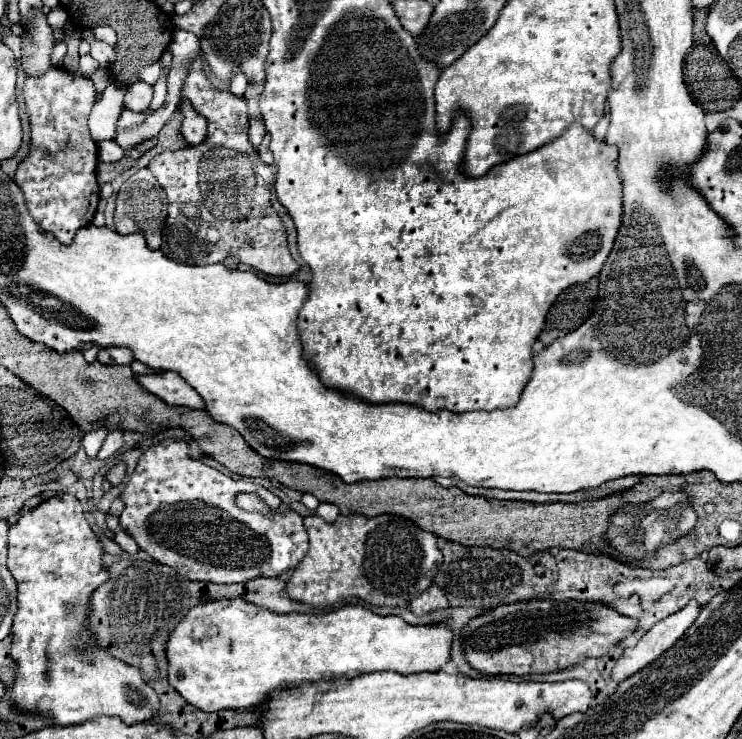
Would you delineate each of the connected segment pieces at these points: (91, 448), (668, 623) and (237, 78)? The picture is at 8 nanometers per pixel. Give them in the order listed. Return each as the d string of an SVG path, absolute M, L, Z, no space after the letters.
M96 429L94 433L86 433L84 439L82 439L82 447L84 447L86 455L88 457L96 457L100 447L102 447L102 443L104 443L104 439L106 439L106 431L104 429Z
M690 601L686 609L680 609L678 613L658 621L648 633L644 633L644 637L634 647L628 647L618 659L610 675L612 685L618 687L624 677L638 673L638 669L644 669L646 665L650 665L650 661L658 659L666 649L670 649L670 645L674 645L678 637L682 637L682 633L686 633L686 629L696 621L698 613L698 603Z
M234 73L234 77L230 79L230 91L232 91L234 95L242 97L242 95L244 95L244 91L246 91L246 87L248 87L246 75L244 75L244 73Z

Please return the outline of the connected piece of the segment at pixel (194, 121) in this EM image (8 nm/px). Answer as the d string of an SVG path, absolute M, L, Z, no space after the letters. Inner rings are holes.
M182 103L180 105L182 113L184 113L184 121L180 125L180 133L182 133L182 139L188 143L188 145L200 145L206 137L206 129L208 129L208 121L198 115L188 103Z

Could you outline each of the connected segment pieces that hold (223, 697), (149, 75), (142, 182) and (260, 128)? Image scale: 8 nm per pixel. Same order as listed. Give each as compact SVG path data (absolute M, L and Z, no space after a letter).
M246 599L204 601L190 609L182 623L170 633L166 643L168 681L170 685L196 709L222 711L222 709L258 709L272 689L280 685L300 685L304 681L358 677L372 671L398 671L404 675L438 671L450 661L452 631L446 625L414 627L396 615L376 615L362 605L342 605L318 615L306 613L274 613L256 607Z
M158 63L146 65L146 67L142 69L142 73L138 75L138 79L142 79L142 81L148 83L148 85L154 85L154 81L158 79L158 73L160 73L160 65L158 65Z
M138 169L130 179L122 183L116 199L116 213L114 213L114 225L120 235L142 233L150 249L160 249L166 217L168 217L168 199L166 193L160 189L158 181L154 179L154 175L150 173L150 169Z
M252 117L252 119L250 119L250 143L252 143L254 147L258 147L258 145L262 143L264 135L266 135L264 121L262 121L260 117Z

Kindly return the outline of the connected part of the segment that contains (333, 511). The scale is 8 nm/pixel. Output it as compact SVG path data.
M320 503L320 507L316 509L316 515L322 517L326 523L334 523L338 517L338 507L332 503Z

